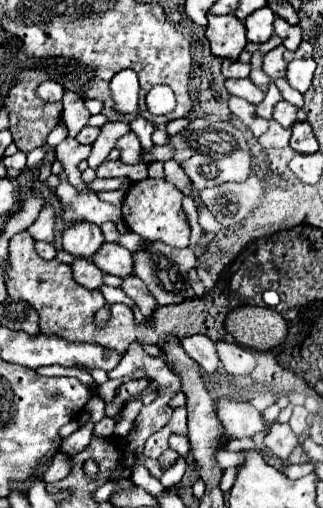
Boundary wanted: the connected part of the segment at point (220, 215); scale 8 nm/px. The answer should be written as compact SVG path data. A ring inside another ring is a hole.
M250 173L244 183L222 183L200 193L204 205L224 227L238 225L260 201L264 187L256 173Z

